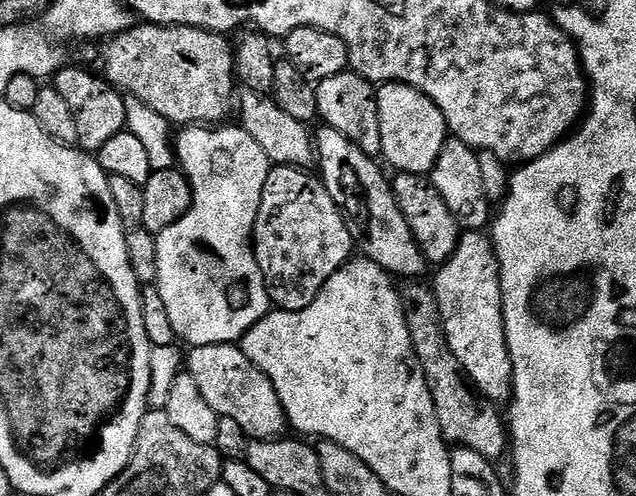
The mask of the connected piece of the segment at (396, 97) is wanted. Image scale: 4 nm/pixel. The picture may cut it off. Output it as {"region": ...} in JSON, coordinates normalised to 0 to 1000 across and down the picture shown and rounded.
{"region":[[[629,165],[599,171],[591,200],[601,258],[601,319],[618,335],[618,345],[678,353],[698,288],[708,276],[704,252],[692,220],[662,181],[635,173]]]}

